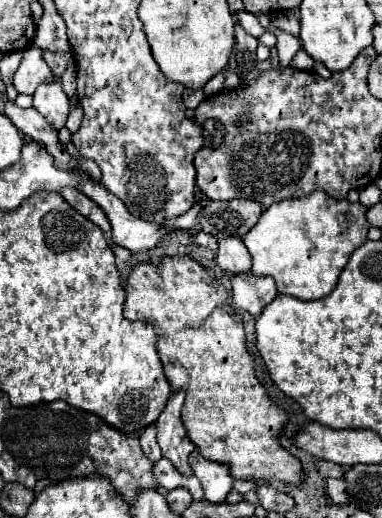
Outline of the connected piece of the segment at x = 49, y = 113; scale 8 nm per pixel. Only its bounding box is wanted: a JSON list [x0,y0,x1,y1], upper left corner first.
[34,81,70,129]

